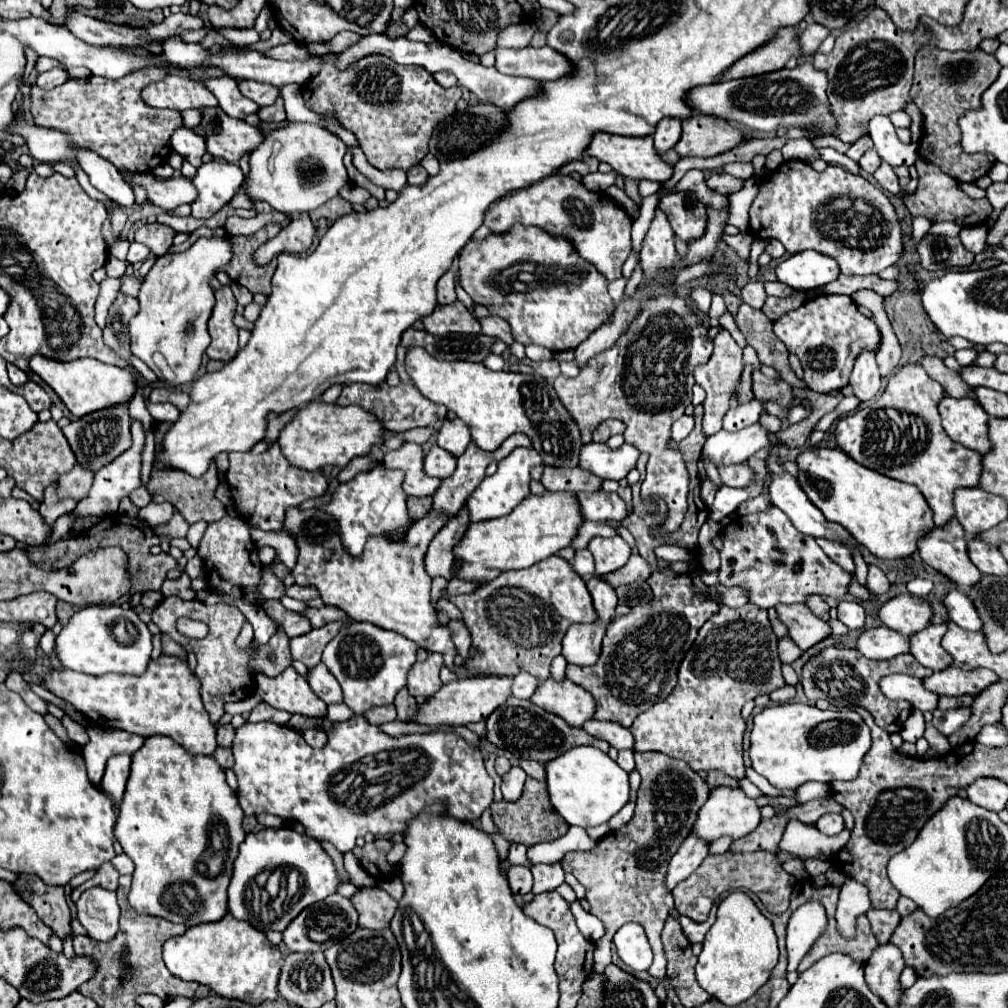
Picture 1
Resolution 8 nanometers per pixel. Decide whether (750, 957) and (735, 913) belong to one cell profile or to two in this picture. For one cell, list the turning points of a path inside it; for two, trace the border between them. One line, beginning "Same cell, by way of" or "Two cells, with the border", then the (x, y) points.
Same cell, by way of (744, 934)

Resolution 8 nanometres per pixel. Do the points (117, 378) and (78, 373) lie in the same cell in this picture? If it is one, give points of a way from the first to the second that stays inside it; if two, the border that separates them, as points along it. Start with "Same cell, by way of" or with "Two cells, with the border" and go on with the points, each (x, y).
Same cell, by way of (98, 383)

